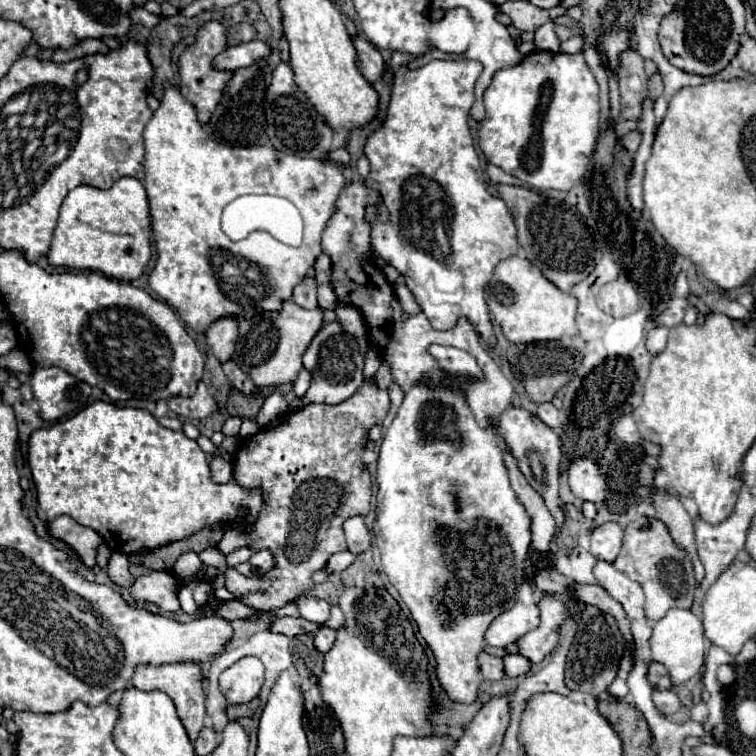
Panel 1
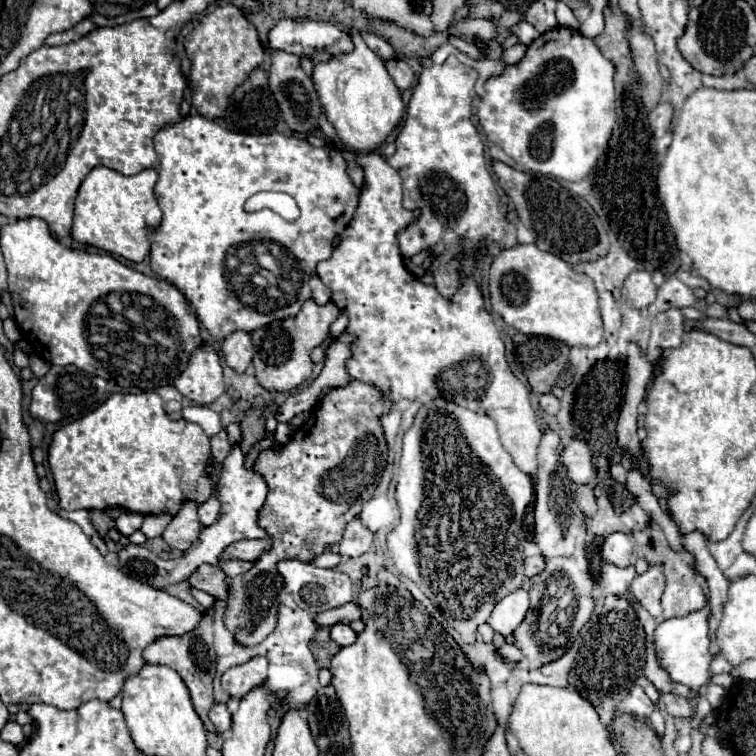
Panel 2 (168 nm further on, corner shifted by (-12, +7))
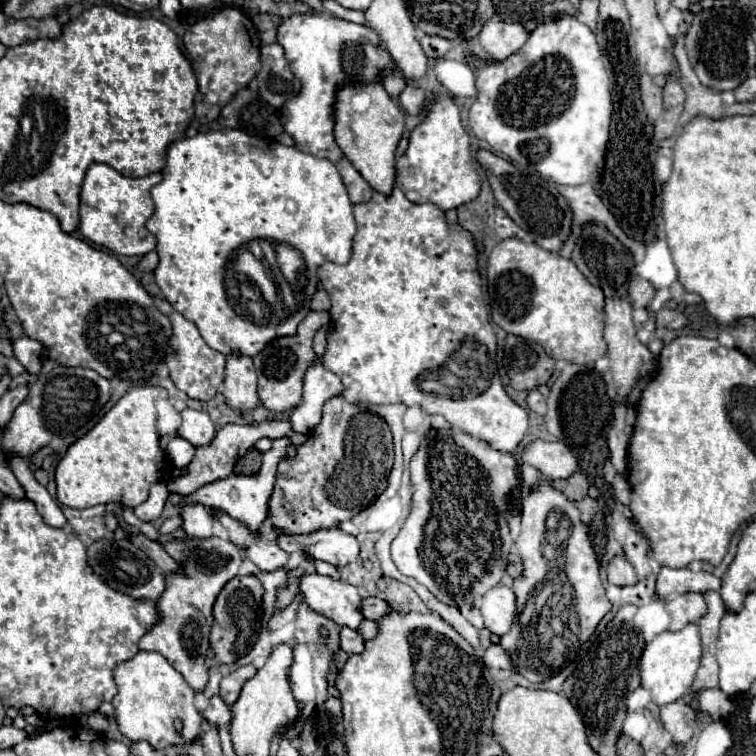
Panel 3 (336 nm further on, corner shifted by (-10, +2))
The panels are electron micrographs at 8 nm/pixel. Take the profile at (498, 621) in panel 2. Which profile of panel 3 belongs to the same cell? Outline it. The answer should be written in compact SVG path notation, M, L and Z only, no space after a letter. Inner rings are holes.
M494 587L484 595L484 603L480 601L480 613L484 617L484 625L494 635L504 635L510 631L516 615L516 599L510 587Z

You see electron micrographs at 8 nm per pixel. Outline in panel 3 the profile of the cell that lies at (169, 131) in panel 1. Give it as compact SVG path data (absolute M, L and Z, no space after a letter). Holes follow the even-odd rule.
M232 129L232 131L206 131L206 133L198 133L194 137L186 137L186 139L174 141L174 143L168 145L168 151L166 151L166 167L162 169L162 181L156 187L152 187L152 199L154 199L156 211L150 217L150 221L146 223L146 229L156 239L156 253L158 253L158 259L160 259L160 263L154 269L156 283L160 287L160 291L164 293L164 297L170 301L170 305L198 327L202 339L212 349L216 349L216 351L220 351L224 355L228 355L232 351L240 351L242 355L254 357L258 351L264 349L264 345L268 341L272 341L276 337L284 337L284 335L294 335L298 323L310 311L310 299L312 299L312 293L316 291L316 285L318 285L318 275L316 275L318 265L322 265L324 261L346 263L350 259L352 237L356 233L356 223L354 223L354 215L352 215L354 205L350 203L350 197L346 193L342 177L338 175L338 169L328 159L318 159L314 155L306 155L306 153L302 153L302 151L298 151L294 147L286 147L286 145L282 145L278 141L252 137L252 135L246 135L246 133L236 131L236 129ZM280 235L284 237L286 245L298 249L300 255L302 255L304 273L300 273L296 285L288 283L284 279L284 275L280 273L280 269L276 269L262 255L262 249L270 249L270 245L274 241L280 241Z

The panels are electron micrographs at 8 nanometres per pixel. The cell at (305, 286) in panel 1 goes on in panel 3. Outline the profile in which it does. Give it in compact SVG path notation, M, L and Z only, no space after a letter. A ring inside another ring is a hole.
M318 289L314 293L314 299L310 301L310 309L314 309L314 311L328 311L330 309L330 299L324 289Z

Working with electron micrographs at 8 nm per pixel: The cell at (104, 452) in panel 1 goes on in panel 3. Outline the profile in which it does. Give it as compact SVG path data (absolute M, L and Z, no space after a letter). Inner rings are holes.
M134 387L78 441L74 441L56 467L58 501L72 509L122 503L138 507L156 481L172 481L172 463L160 449L156 431L156 399L166 399L160 387Z

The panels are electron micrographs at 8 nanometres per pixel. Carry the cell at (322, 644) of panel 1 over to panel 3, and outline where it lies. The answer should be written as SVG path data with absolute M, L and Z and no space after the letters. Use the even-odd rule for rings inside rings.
M342 627L340 629L340 649L344 649L346 653L362 653L364 651L364 639L358 631Z

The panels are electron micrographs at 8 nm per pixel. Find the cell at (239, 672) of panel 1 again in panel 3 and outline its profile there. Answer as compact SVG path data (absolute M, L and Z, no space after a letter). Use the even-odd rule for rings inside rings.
M244 665L244 667L238 667L236 671L232 671L230 675L226 675L220 683L220 697L232 705L238 697L240 697L240 691L242 691L242 685L244 681L248 681L250 677L256 675L256 667L254 665Z

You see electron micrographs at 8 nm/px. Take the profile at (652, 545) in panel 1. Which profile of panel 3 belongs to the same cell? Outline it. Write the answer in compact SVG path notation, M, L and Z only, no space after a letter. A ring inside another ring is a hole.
M702 593L674 595L666 601L666 613L672 617L670 629L678 631L688 623L696 623L706 613L706 601Z

